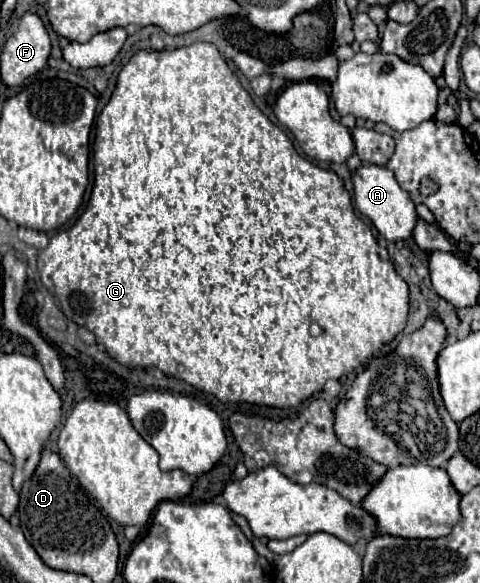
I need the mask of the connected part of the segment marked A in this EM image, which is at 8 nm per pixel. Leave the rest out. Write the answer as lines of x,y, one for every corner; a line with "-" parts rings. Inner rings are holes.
362,164
358,170
352,172
352,184
354,184
353,202
355,208
360,210
374,226
376,230
390,242
406,240
412,236
414,224
416,224
416,208
410,200
408,192
404,192
394,174
386,166
376,164

